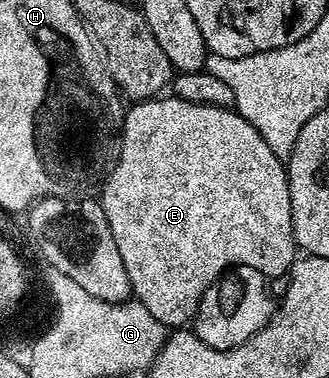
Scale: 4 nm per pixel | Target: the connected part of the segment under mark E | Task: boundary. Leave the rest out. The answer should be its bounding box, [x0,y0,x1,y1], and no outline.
[101,95,297,327]

